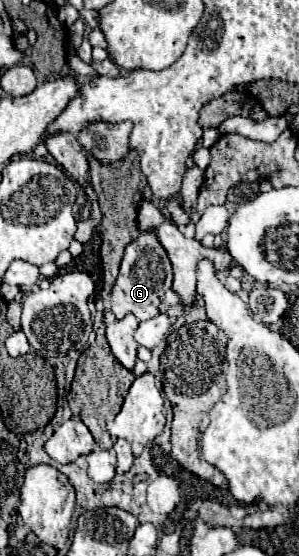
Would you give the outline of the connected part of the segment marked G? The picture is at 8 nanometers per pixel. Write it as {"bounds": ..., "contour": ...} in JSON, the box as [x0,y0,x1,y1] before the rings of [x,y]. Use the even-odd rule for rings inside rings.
{"bounds":[111,232,171,322],"contour":[[[141,232],[137,240],[133,240],[125,248],[125,256],[121,262],[119,276],[115,280],[115,286],[111,290],[111,310],[117,320],[121,320],[127,314],[133,314],[139,322],[151,320],[159,314],[159,306],[165,298],[165,292],[171,288],[171,262],[159,244],[157,236],[153,232]]]}

